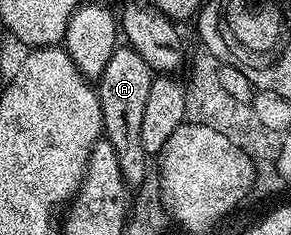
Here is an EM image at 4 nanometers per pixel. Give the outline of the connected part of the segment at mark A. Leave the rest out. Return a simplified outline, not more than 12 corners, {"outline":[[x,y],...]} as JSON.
{"outline":[[122,44],[96,80],[102,133],[130,188],[148,177],[140,127],[155,71]]}

